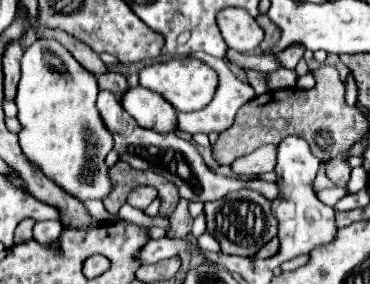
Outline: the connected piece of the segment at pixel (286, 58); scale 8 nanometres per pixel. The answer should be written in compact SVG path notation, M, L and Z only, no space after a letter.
M291 46L291 48L283 50L283 52L277 56L277 60L279 60L279 64L281 64L283 68L295 70L297 62L303 58L303 52L305 52L305 48L303 48L303 46Z

